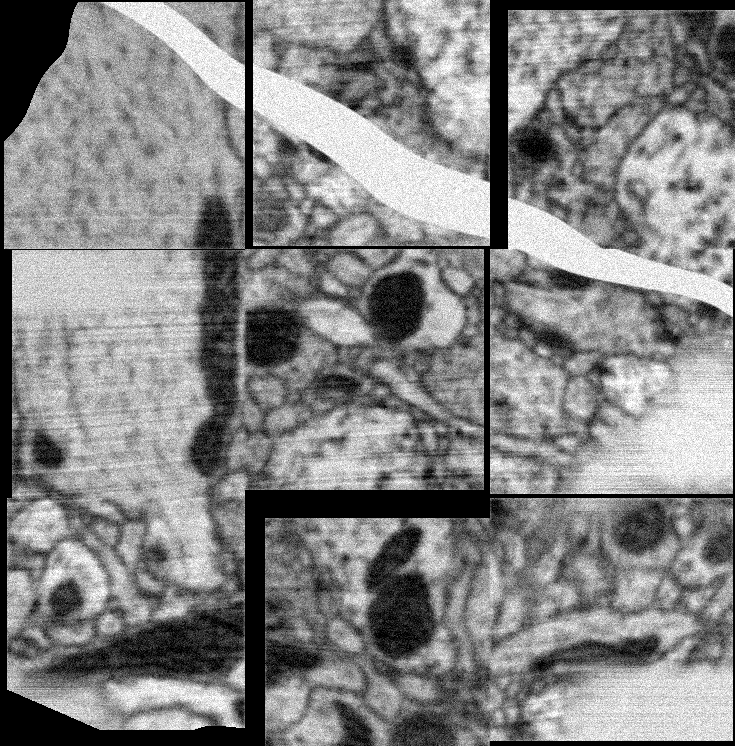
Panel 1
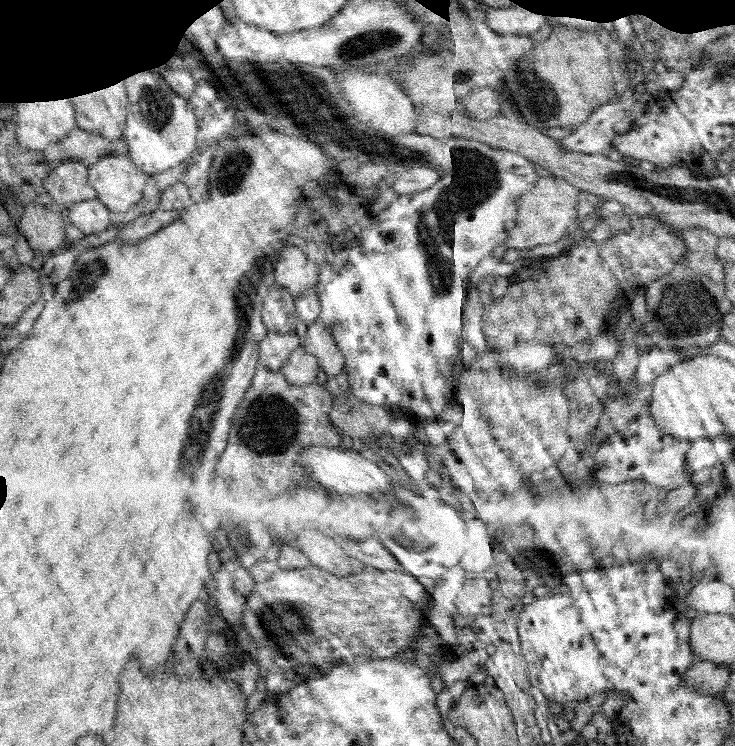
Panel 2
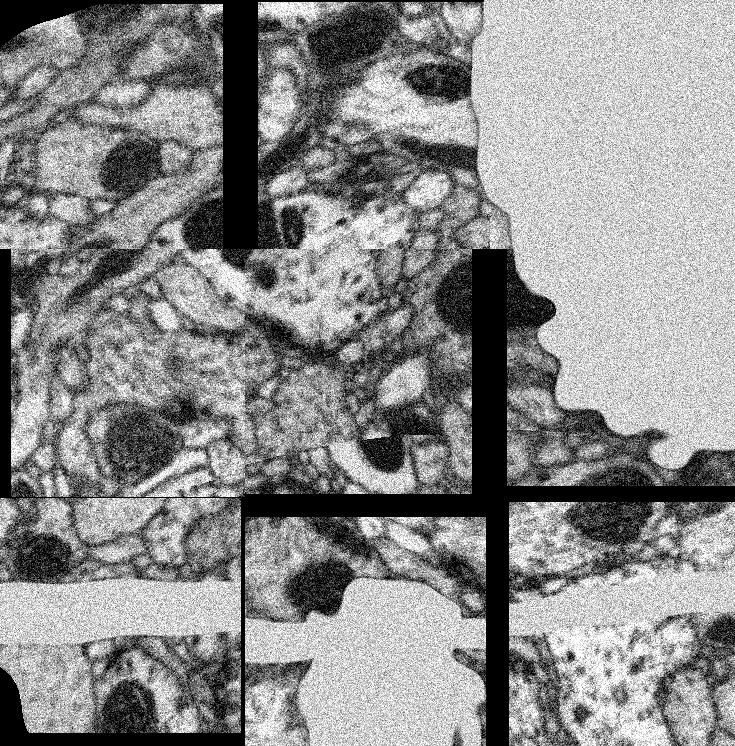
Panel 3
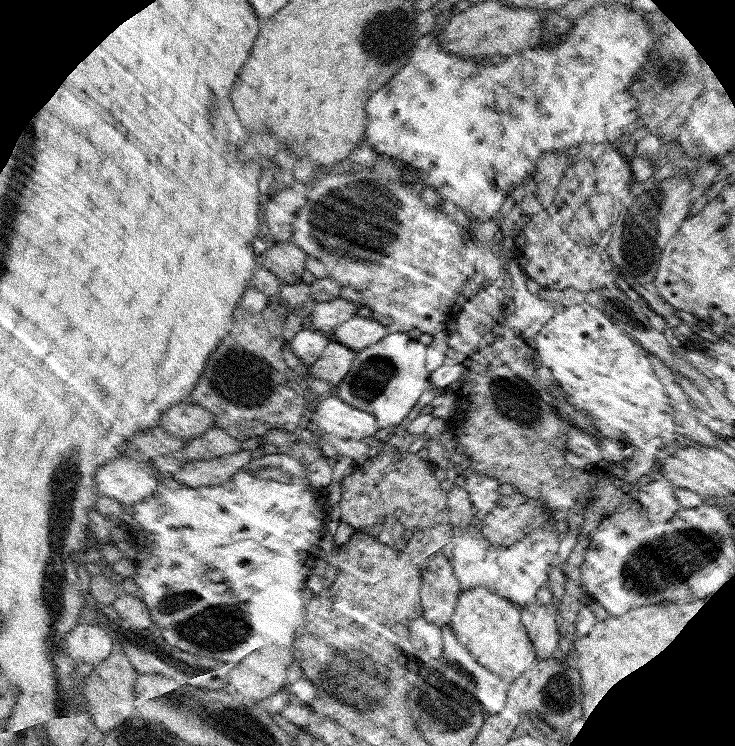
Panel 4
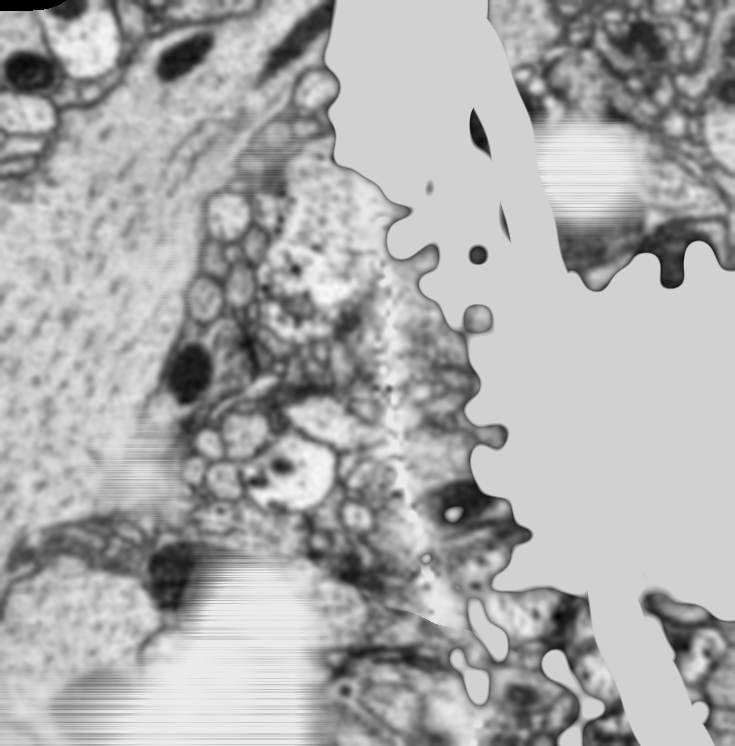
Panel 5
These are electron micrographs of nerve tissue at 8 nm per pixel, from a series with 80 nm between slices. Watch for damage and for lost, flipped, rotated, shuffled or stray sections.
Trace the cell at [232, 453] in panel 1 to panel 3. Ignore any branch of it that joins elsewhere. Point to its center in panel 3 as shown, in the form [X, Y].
[461, 204]

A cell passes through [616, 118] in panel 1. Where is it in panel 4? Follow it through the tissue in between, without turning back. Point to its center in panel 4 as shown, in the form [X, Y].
[532, 313]

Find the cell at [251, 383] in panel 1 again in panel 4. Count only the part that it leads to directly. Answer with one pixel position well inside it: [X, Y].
[218, 443]

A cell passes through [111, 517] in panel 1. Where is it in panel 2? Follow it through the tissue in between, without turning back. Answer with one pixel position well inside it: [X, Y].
[150, 222]

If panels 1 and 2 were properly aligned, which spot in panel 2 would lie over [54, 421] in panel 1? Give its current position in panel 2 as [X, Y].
[94, 294]

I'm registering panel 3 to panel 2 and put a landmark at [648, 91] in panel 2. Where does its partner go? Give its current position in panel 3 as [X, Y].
[4, 193]

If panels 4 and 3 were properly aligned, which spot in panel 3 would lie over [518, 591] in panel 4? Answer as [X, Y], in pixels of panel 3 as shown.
[147, 537]

